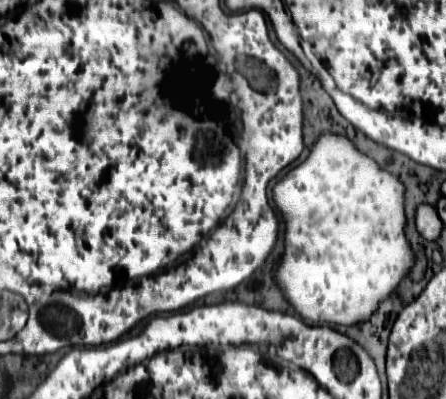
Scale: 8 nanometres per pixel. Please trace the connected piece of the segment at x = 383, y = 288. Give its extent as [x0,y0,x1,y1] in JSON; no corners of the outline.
[273,134,415,327]

